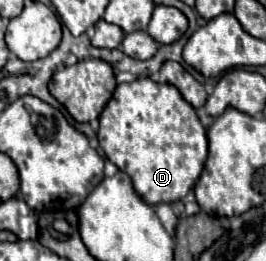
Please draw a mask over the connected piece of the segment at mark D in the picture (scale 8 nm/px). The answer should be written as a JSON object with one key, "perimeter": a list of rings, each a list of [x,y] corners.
{"perimeter":[[[139,77],[131,83],[117,85],[111,101],[99,117],[97,135],[105,157],[131,177],[135,193],[147,205],[173,203],[183,199],[189,189],[193,189],[207,159],[207,135],[195,109],[181,97],[177,87],[171,83],[155,83],[149,77]]]}

